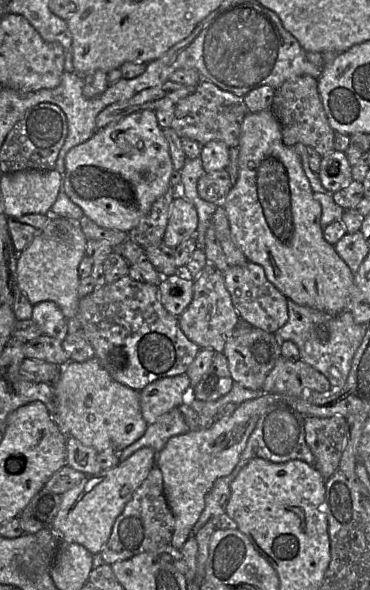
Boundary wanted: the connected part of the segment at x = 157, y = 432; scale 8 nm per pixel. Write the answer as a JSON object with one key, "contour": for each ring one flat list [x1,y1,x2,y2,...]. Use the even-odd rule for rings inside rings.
{"contour":[[179,408,173,409,160,416,153,424,147,425,141,438,118,453,119,461,125,461,134,452,144,447,152,448,157,456,171,437,182,435,189,431,191,430,185,423]]}

